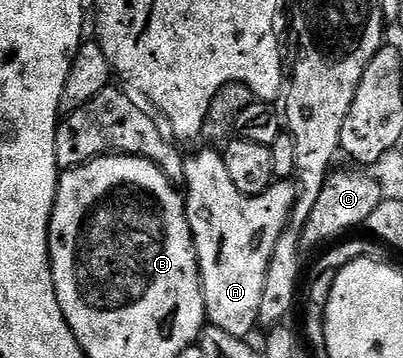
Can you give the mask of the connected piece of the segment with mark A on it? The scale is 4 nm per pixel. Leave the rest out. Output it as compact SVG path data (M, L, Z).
M200 150L184 159L184 181L188 186L184 194L184 207L196 245L196 259L200 265L200 287L204 293L204 313L211 325L230 332L230 336L247 339L252 329L257 329L262 304L262 288L266 288L266 272L272 259L278 236L282 236L288 218L296 203L297 187L288 180L273 181L272 187L261 194L243 194L234 188L230 172L226 172L226 160L217 150Z

